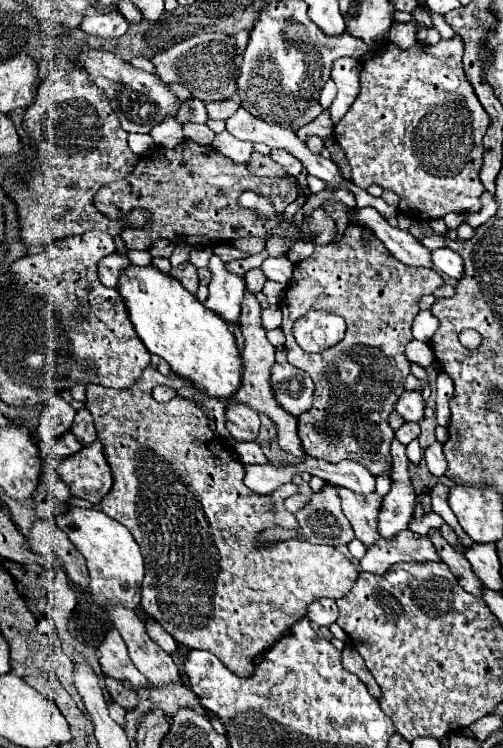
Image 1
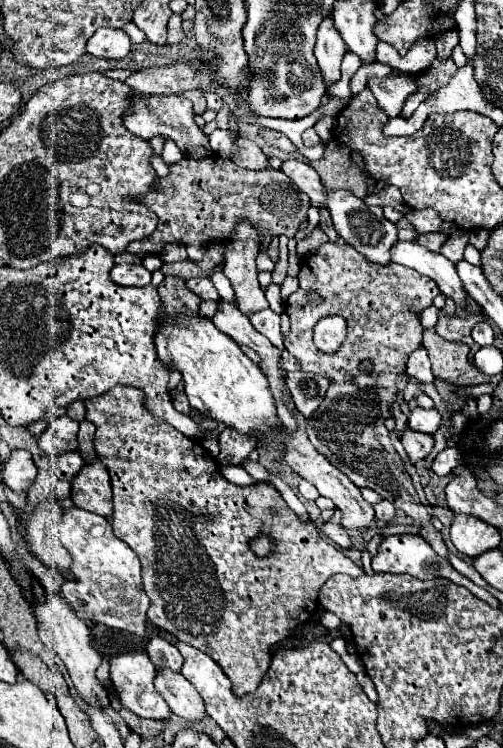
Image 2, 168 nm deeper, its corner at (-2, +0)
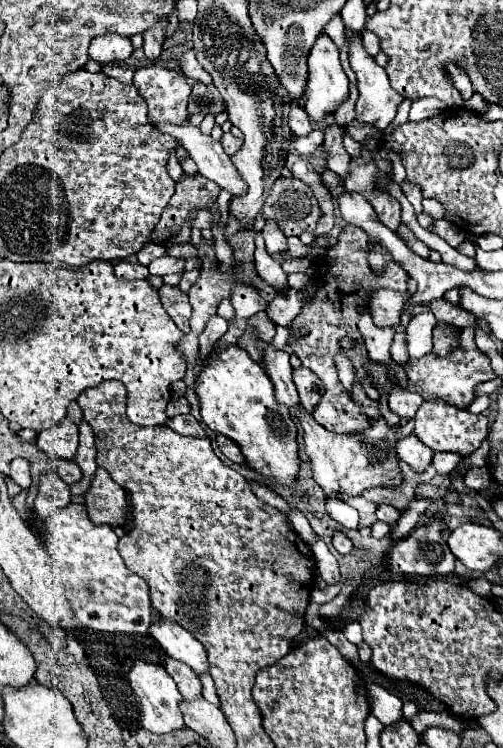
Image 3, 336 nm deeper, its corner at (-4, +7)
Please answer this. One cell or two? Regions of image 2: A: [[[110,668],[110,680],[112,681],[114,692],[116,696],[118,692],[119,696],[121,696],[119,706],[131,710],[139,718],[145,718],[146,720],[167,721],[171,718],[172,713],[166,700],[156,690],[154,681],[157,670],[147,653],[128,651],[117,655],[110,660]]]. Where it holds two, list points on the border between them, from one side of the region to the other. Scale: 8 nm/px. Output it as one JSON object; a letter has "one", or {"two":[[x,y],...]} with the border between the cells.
{"A":"one"}

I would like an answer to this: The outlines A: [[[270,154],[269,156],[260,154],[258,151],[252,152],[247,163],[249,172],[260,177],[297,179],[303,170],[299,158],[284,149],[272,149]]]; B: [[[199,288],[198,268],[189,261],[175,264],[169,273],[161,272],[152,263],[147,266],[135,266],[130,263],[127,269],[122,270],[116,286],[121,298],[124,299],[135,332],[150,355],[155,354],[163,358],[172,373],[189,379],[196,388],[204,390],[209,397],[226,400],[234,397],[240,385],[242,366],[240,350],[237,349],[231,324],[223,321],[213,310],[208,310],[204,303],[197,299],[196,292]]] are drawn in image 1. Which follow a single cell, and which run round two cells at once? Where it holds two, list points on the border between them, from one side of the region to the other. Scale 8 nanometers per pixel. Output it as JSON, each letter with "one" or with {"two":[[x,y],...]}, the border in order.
{"A":{"two":[[269,156],[283,168],[288,176]]},"B":{"two":[[167,273],[175,277],[195,295]]}}

